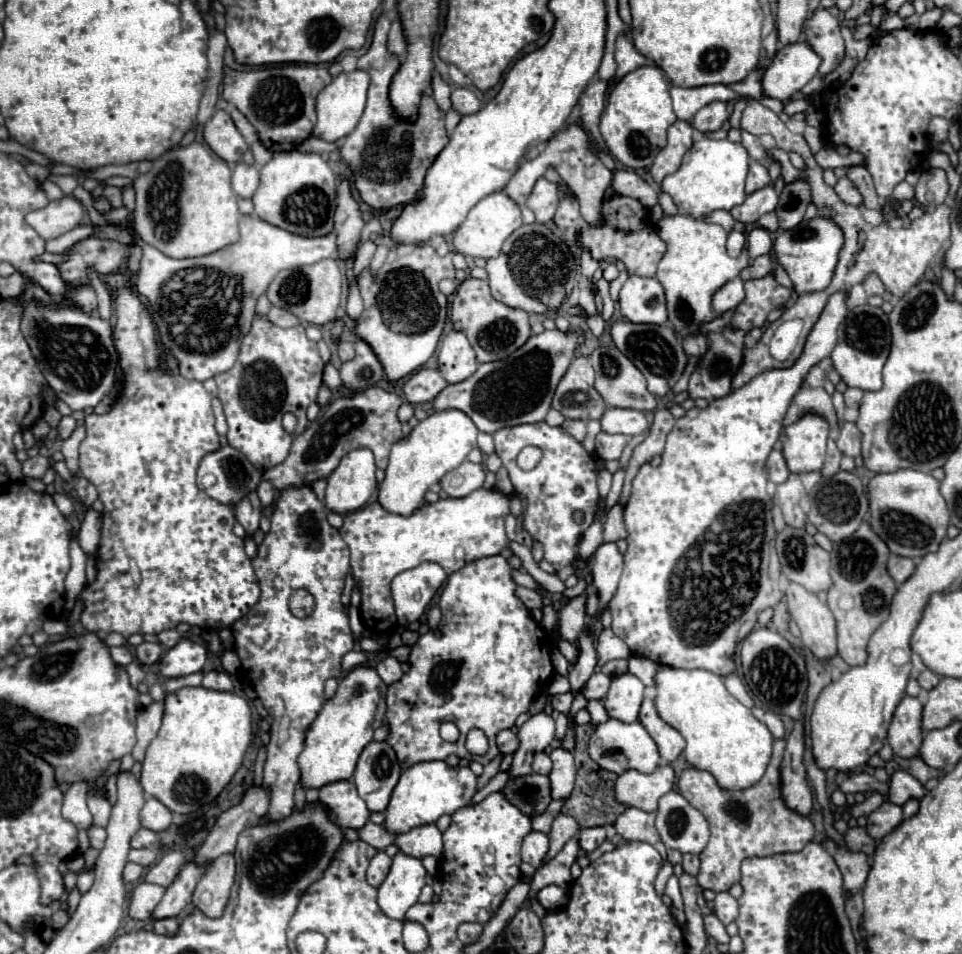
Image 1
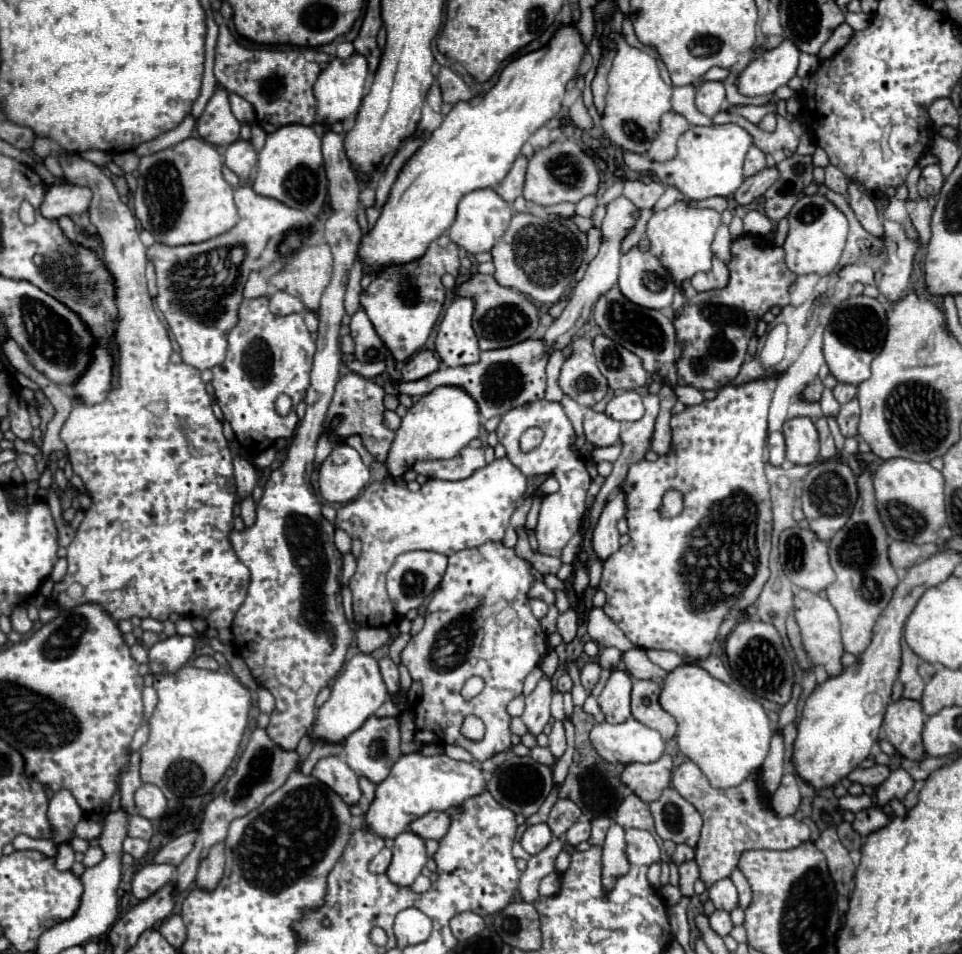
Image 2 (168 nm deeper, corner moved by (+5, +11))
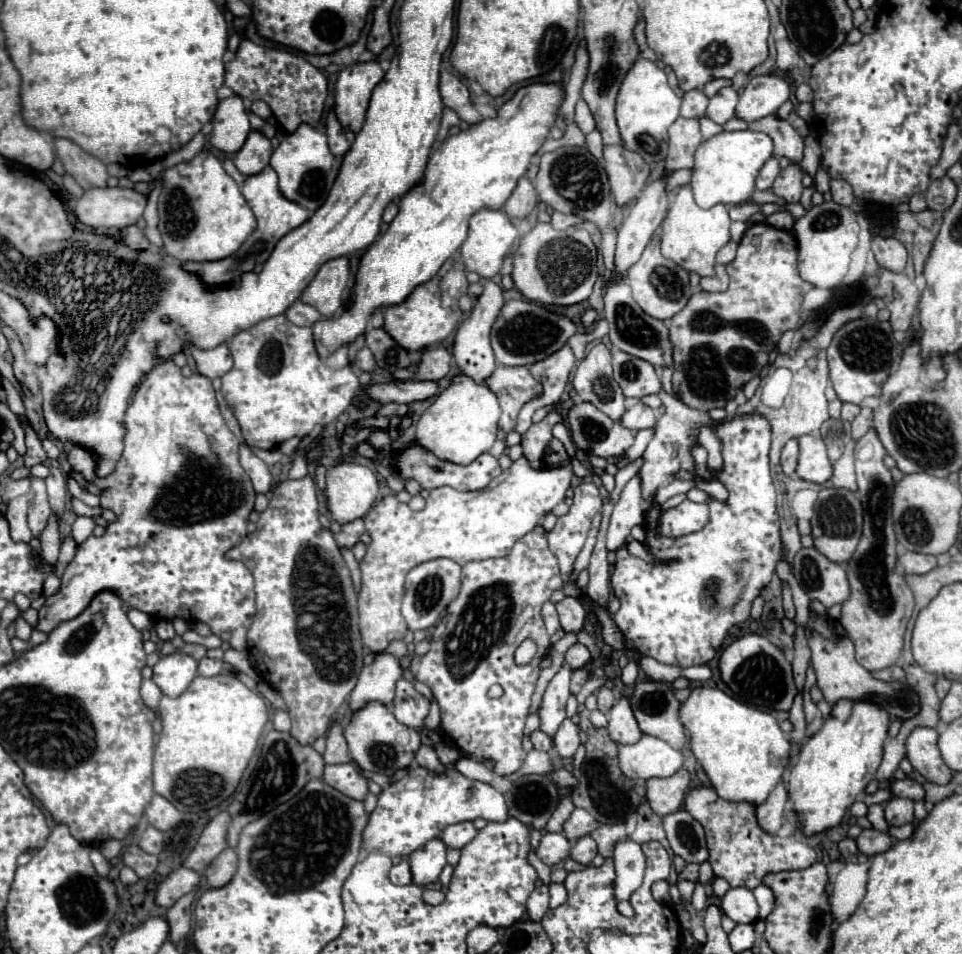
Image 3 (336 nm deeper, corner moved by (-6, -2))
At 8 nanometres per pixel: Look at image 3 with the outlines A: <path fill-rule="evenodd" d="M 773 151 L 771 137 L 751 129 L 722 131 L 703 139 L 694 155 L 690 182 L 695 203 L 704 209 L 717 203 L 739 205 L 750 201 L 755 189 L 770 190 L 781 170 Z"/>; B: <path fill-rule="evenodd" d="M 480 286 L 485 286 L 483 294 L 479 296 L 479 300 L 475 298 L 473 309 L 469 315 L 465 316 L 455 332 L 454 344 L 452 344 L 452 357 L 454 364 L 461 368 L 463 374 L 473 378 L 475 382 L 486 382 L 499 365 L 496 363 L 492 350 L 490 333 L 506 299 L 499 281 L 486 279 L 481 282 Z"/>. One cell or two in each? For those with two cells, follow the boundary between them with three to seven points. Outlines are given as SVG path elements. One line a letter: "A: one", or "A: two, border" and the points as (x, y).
A: two, border (773, 157), (758, 171), (754, 181), (756, 188)
B: one

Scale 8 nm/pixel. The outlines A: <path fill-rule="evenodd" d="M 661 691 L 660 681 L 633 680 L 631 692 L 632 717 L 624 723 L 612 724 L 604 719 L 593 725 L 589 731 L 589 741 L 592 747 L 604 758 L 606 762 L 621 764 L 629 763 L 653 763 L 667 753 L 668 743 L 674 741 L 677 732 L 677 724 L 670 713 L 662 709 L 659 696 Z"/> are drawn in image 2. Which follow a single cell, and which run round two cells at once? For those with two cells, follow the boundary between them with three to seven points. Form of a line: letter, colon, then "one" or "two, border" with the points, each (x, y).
A: two, border (632, 717), (653, 728), (667, 743)

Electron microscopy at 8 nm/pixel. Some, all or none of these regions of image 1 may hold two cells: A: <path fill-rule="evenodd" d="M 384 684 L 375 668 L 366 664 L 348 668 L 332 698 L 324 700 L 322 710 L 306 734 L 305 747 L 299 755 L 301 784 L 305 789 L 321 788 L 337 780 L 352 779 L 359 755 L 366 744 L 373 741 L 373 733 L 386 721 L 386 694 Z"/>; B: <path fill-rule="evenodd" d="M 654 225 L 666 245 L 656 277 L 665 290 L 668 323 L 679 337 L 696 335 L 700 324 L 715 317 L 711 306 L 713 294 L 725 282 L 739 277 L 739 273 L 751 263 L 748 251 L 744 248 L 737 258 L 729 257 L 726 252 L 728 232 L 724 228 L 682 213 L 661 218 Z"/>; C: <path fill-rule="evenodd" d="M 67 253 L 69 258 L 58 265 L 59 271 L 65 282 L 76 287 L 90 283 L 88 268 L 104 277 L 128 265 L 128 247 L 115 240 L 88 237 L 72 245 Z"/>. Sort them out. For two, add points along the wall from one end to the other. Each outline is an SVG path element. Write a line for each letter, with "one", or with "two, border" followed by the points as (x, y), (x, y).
A: one
B: one
C: one

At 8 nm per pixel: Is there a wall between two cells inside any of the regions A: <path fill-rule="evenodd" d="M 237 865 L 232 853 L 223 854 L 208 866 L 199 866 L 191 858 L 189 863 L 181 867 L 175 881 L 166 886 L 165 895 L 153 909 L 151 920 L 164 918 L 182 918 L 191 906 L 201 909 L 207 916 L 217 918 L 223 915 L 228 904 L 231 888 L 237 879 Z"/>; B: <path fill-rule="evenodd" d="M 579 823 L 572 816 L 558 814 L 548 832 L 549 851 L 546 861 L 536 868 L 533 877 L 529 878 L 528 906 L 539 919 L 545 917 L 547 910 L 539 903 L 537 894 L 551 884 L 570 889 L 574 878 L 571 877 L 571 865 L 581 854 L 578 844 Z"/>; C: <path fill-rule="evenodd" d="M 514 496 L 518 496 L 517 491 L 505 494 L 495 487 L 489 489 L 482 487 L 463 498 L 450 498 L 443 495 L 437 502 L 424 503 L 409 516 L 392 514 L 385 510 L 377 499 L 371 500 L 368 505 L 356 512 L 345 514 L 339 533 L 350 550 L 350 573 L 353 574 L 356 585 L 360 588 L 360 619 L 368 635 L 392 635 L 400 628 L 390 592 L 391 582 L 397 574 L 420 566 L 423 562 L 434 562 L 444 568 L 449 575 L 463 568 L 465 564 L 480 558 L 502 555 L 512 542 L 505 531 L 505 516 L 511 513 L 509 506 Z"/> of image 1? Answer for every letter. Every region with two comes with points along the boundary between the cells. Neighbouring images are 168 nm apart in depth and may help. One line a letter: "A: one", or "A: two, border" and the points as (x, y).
A: two, border (206, 866), (192, 892), (192, 905)
B: two, border (577, 837), (571, 837), (557, 853), (546, 861)
C: one

